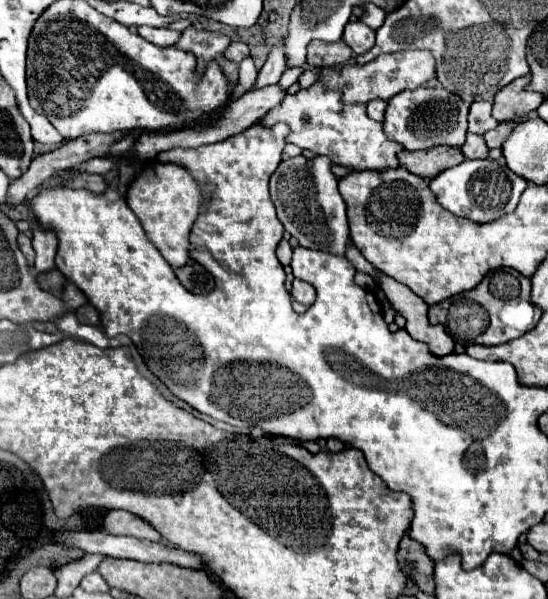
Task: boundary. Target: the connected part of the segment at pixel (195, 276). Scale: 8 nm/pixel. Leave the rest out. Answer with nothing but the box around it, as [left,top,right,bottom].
[176,261,214,295]

